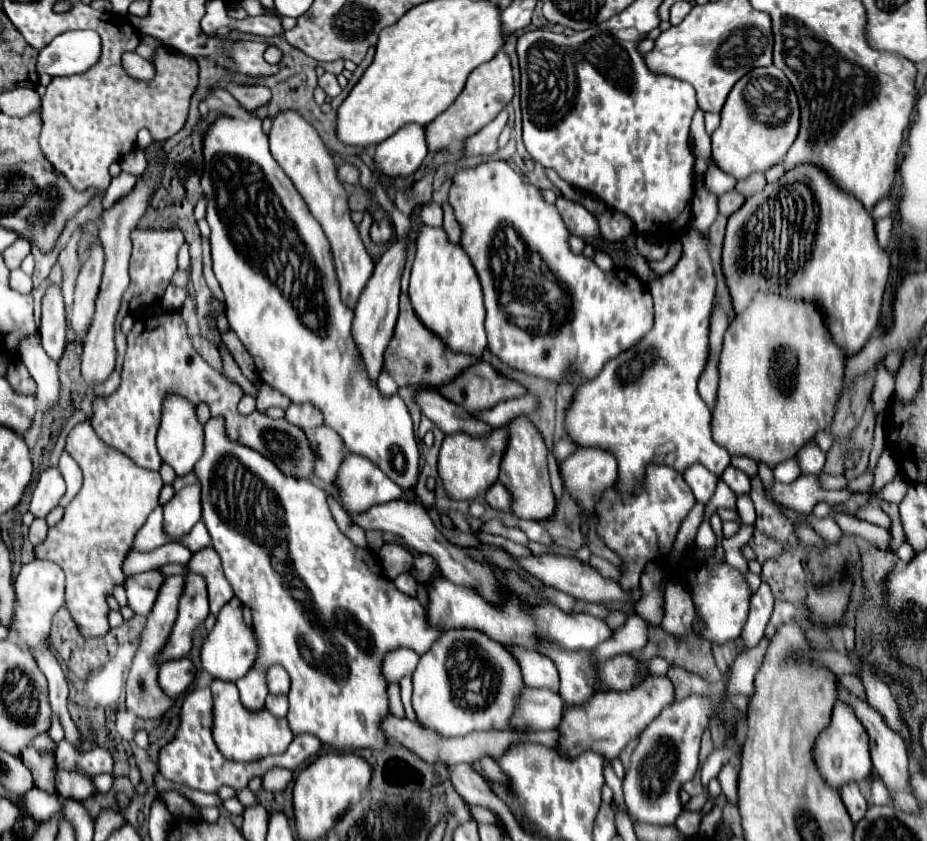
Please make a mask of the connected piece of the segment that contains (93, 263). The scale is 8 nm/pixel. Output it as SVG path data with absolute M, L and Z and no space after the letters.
M98 241L90 245L90 255L82 265L78 275L76 291L74 291L74 305L70 315L70 331L78 341L84 339L92 317L94 317L94 301L98 297L100 279L102 279L102 265L104 265L104 251Z

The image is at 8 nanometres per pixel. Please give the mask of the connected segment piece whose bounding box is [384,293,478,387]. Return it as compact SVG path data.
M406 293L400 295L398 323L394 327L394 335L392 335L390 345L386 347L386 355L384 355L384 369L388 375L396 377L400 385L406 381L412 385L424 383L424 385L438 387L438 385L454 379L458 375L458 371L462 371L464 367L468 367L476 361L478 359L474 359L470 355L450 351L438 337L434 337L434 333L430 333L426 327L422 327L422 323L418 321L418 317L412 311L408 295Z

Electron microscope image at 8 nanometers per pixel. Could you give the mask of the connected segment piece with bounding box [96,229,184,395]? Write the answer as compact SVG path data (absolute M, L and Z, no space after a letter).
M134 229L132 235L132 257L130 257L130 287L126 289L126 295L122 299L120 313L116 317L116 349L118 349L118 359L116 359L116 369L110 375L110 379L104 385L96 387L96 393L112 395L118 389L120 383L120 373L122 373L122 363L126 354L127 340L126 335L120 331L120 321L132 313L132 301L150 301L156 303L162 299L172 275L178 269L176 263L176 253L180 245L184 243L184 235L178 229L166 229L166 231L150 231L150 229Z

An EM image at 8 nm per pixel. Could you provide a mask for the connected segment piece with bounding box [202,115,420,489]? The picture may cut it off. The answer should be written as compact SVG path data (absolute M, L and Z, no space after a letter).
M224 115L212 123L204 137L202 189L208 203L206 221L212 229L214 273L224 293L226 319L252 355L262 383L280 391L292 403L316 405L324 413L324 425L342 437L350 453L368 457L398 487L414 489L420 475L420 455L410 413L398 395L382 397L376 383L366 377L350 333L354 311L340 299L330 243L292 181L270 155L268 137L256 115L250 119Z

